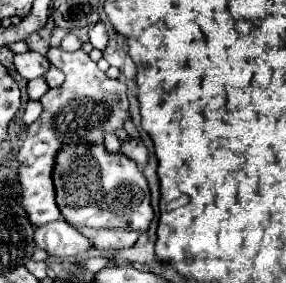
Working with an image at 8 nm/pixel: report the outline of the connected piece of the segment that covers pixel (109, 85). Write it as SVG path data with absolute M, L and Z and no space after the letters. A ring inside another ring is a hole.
M59 46L47 50L47 58L65 74L65 82L59 88L49 90L43 98L41 116L29 126L27 138L17 154L19 160L19 184L21 184L21 206L27 212L31 224L43 226L47 222L59 220L61 212L55 204L55 190L51 180L51 170L55 164L55 154L63 144L83 142L103 144L103 132L115 132L123 128L123 120L129 118L127 86L121 80L107 78L105 72L83 50L65 52Z

